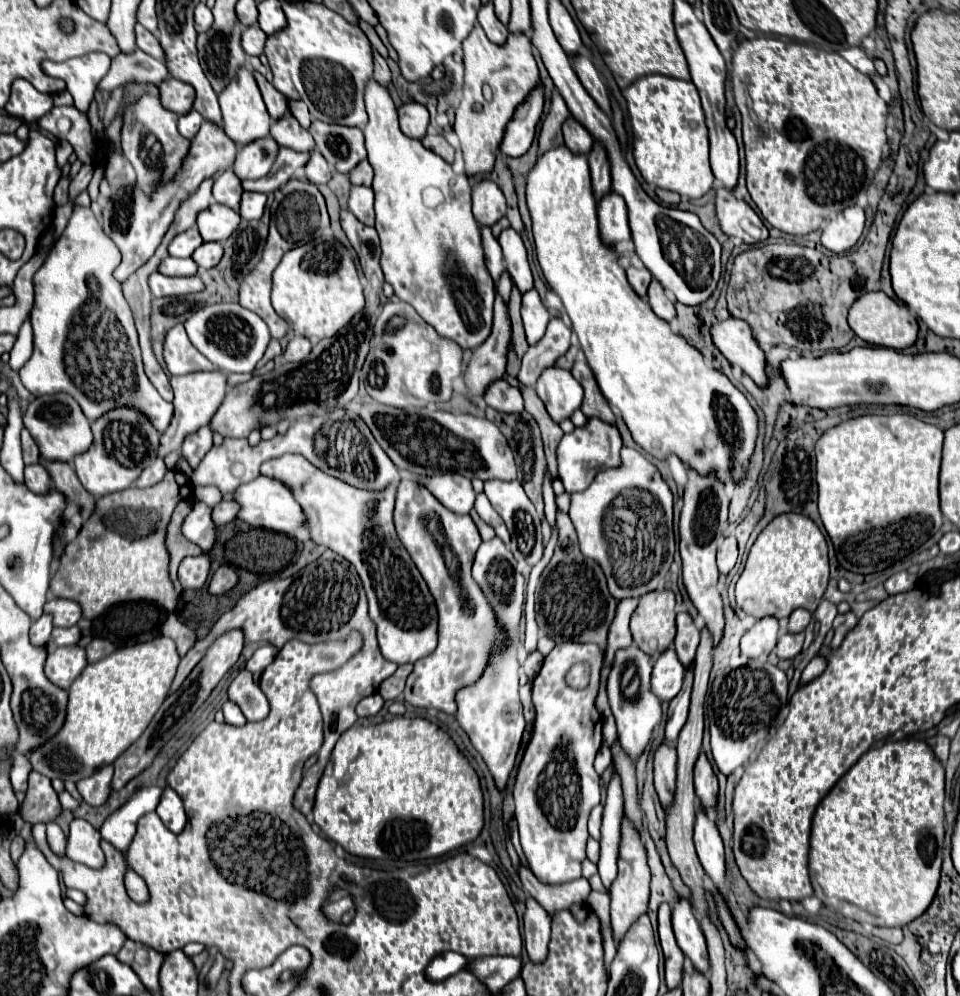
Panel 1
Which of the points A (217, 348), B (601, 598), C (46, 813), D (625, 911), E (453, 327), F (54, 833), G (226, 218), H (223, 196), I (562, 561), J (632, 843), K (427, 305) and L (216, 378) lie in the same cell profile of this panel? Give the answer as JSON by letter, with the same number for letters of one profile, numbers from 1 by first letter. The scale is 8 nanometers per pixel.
{"A":1,"B":2,"C":3,"D":4,"E":5,"F":6,"G":7,"H":8,"I":2,"J":4,"K":5,"L":9}

